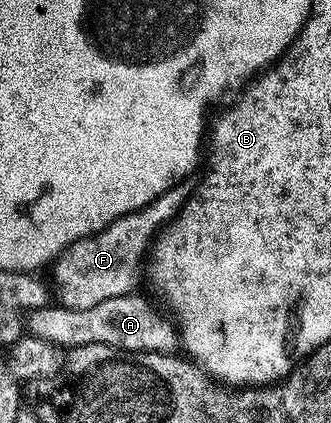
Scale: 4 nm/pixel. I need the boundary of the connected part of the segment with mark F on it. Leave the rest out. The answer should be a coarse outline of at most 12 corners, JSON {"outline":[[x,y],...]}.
{"outline":[[177,183],[51,267],[60,306],[134,294],[155,236],[189,202]]}

